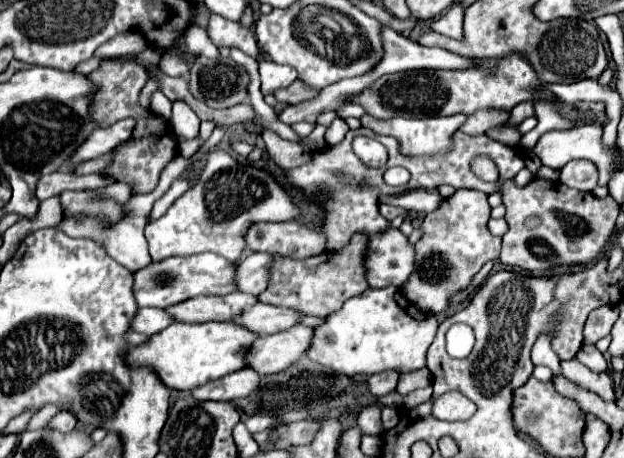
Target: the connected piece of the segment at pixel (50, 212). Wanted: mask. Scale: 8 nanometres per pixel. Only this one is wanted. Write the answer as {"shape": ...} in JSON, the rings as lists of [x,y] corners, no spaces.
{"shape":[[[59,197],[41,201],[37,215],[33,219],[29,219],[29,221],[37,223],[37,219],[59,219]]]}

